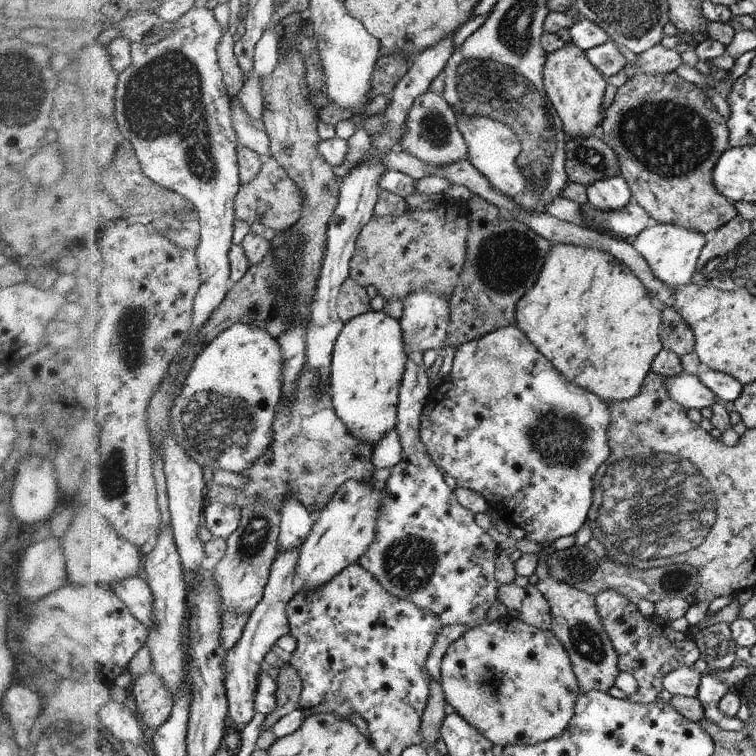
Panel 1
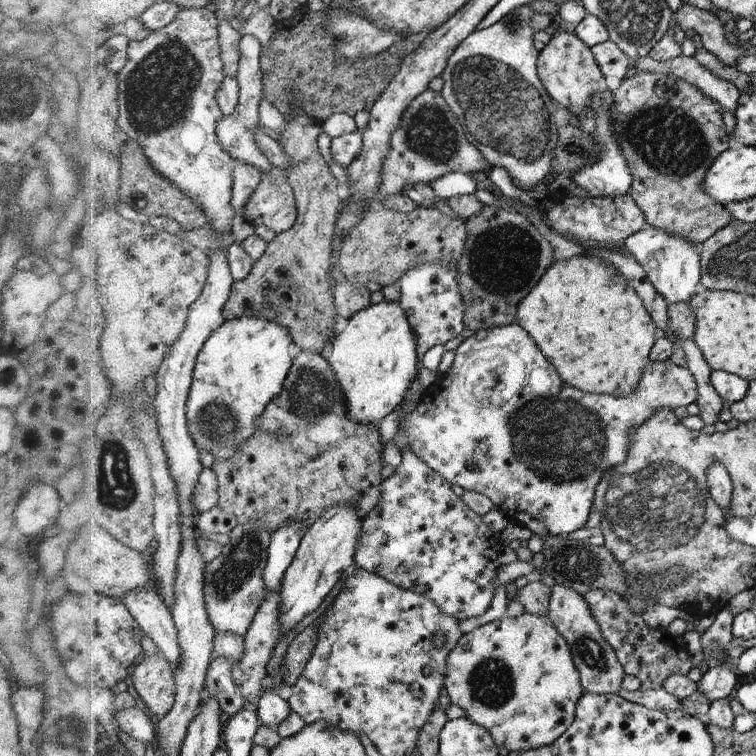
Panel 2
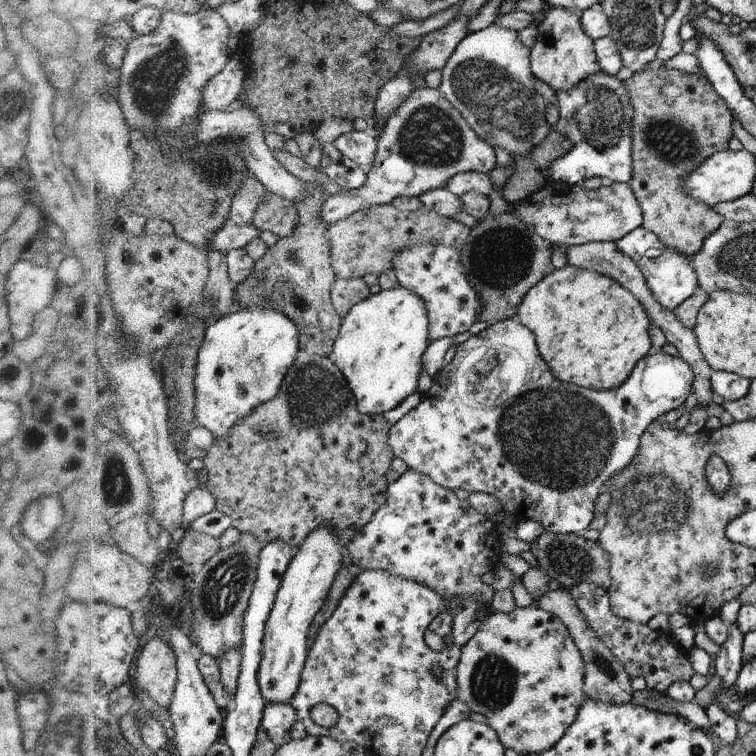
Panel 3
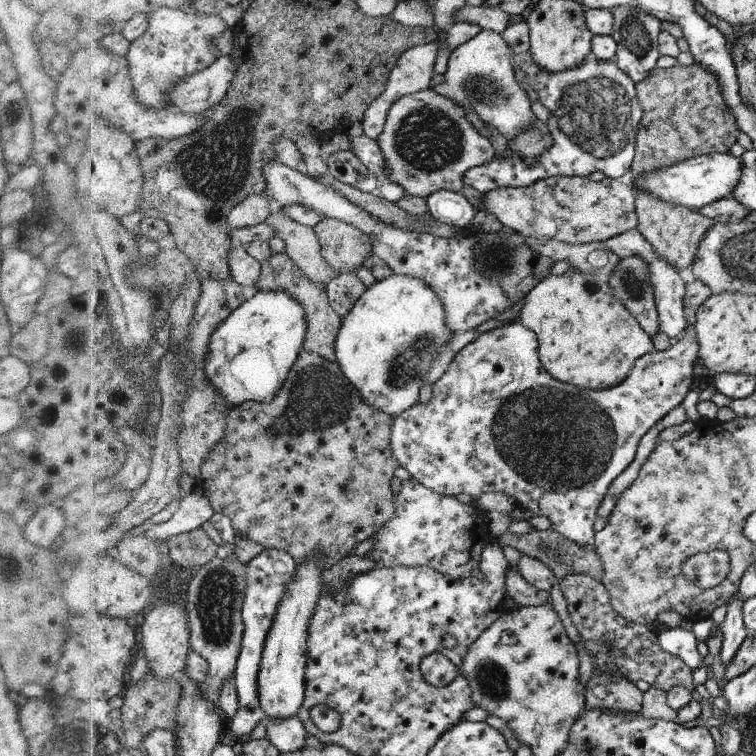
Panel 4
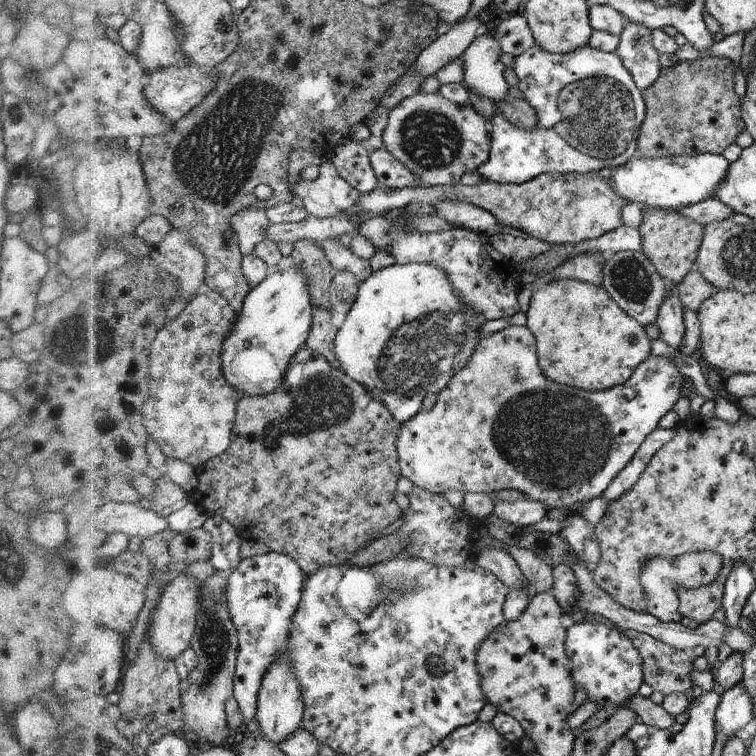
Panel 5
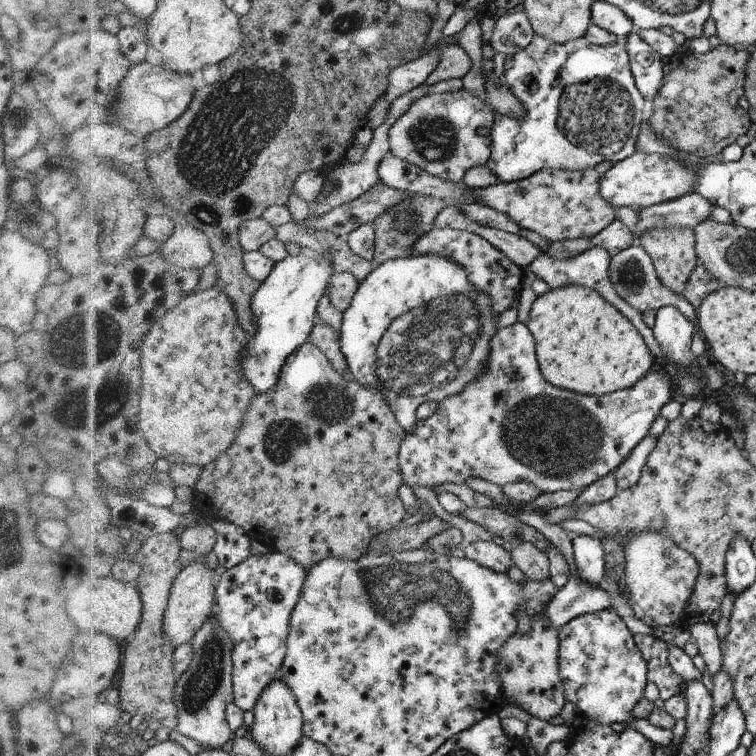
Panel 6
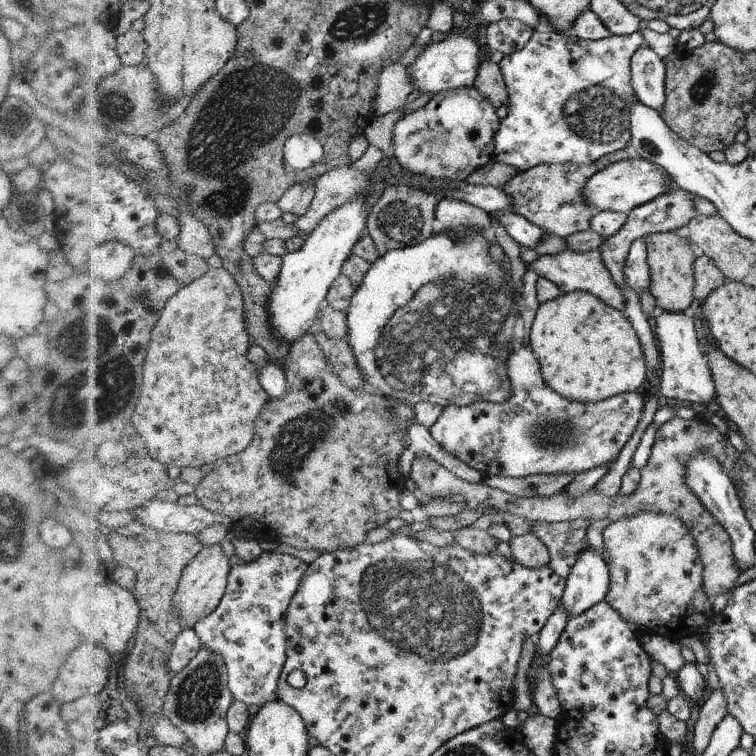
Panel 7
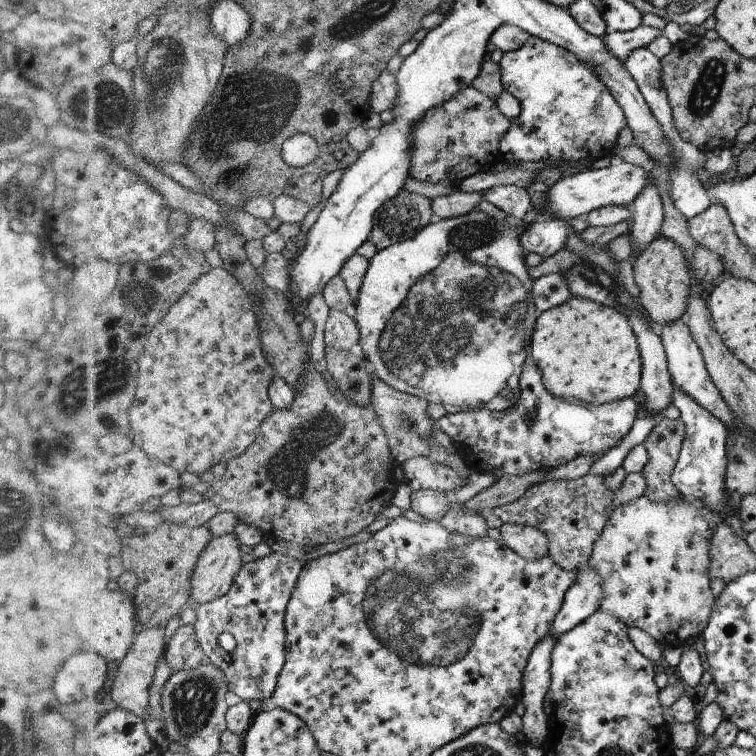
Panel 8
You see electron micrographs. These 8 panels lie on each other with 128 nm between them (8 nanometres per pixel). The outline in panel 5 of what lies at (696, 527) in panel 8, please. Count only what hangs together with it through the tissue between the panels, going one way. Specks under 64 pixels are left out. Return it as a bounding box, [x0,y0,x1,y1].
[640,551,724,622]

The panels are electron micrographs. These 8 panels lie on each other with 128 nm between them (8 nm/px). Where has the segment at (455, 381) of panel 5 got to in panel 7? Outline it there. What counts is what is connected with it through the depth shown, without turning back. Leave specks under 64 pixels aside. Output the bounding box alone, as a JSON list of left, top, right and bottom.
[428,336,645,620]

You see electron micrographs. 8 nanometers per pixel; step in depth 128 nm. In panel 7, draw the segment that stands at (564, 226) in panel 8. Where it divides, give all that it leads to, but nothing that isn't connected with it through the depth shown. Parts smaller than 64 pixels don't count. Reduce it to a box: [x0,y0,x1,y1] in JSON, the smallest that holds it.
[490,212,545,249]

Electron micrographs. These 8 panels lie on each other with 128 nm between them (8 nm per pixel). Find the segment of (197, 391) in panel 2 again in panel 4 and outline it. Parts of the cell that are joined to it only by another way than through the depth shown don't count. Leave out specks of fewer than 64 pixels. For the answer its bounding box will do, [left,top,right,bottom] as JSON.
[206,291,306,410]

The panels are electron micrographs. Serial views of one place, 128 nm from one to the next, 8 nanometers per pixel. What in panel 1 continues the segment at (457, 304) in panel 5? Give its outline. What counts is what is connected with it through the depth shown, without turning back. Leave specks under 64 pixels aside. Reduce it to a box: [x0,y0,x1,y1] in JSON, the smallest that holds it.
[331,309,409,444]

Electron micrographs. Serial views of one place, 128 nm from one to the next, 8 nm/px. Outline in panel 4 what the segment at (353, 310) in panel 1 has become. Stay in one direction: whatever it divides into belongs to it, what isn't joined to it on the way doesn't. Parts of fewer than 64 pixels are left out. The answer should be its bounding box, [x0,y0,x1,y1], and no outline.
[328,273,367,319]

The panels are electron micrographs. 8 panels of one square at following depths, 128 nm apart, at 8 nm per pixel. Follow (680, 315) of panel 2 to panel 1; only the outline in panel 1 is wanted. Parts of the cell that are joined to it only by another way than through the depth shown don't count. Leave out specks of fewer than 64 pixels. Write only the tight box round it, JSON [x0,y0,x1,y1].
[661,307,695,357]

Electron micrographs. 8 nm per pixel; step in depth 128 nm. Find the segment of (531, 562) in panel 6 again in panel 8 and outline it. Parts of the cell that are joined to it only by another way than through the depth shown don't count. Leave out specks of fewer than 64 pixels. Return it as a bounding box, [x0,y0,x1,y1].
[500,523,549,560]

